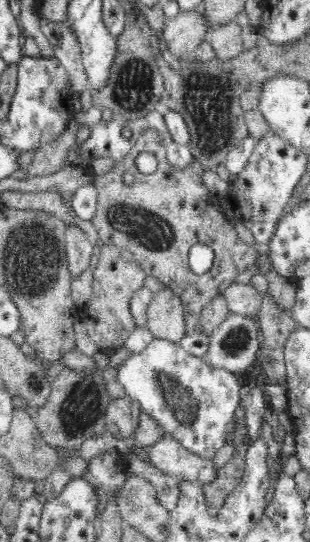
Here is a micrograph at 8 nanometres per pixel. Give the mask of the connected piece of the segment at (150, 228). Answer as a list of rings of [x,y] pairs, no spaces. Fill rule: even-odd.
[[[147,128],[135,140],[129,152],[121,160],[116,160],[112,170],[97,177],[92,175],[89,184],[96,189],[97,207],[91,221],[102,242],[106,245],[129,249],[135,255],[147,276],[156,276],[166,285],[166,288],[171,289],[172,292],[177,293],[182,298],[188,316],[188,319],[186,319],[187,332],[196,333],[202,331],[198,321],[201,308],[204,308],[217,295],[222,294],[226,288],[235,282],[238,275],[248,272],[248,268],[256,268],[257,258],[260,271],[264,274],[270,271],[271,262],[265,252],[260,255],[256,248],[238,237],[233,223],[224,218],[224,208],[220,208],[221,198],[219,196],[212,196],[212,204],[207,204],[209,191],[203,184],[204,166],[193,158],[192,162],[182,172],[176,167],[171,167],[166,159],[165,144],[165,137],[160,134],[159,130]],[[143,151],[154,154],[157,159],[157,168],[151,174],[144,175],[134,163],[138,154]],[[122,174],[134,176],[134,181],[131,184],[126,184],[122,179]],[[198,244],[206,244],[215,252],[212,268],[210,272],[206,272],[204,275],[196,275],[196,272],[192,272],[192,267],[189,264],[189,250],[191,246]]]

